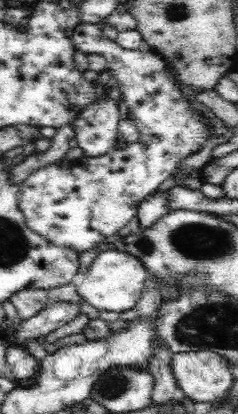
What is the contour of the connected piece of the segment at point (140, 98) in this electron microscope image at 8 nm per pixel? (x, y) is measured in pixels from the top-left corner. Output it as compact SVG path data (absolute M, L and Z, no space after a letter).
M79 20L72 28L70 36L74 47L84 53L99 53L107 59L113 71L115 91L127 101L130 122L141 131L136 143L126 144L122 149L111 150L105 157L83 157L79 160L63 158L58 163L37 167L18 186L18 209L24 218L25 226L31 232L42 236L57 248L68 248L77 256L101 246L107 238L127 226L131 218L137 216L138 206L159 186L172 176L177 163L193 154L198 144L207 139L209 133L199 117L199 112L192 112L189 103L180 95L170 72L166 70L165 59L161 60L153 52L123 50L114 39L103 34L101 25L89 24Z

